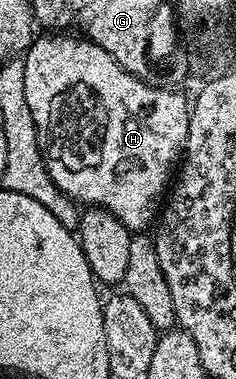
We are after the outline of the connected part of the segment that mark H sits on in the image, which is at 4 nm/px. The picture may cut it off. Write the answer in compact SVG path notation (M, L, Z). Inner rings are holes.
M74 33L42 34L24 52L22 64L28 109L32 109L44 165L52 181L75 203L102 207L130 232L145 232L146 226L159 218L164 196L185 152L191 104L178 92L181 90L166 85L154 87L129 75L100 45L85 37Z

